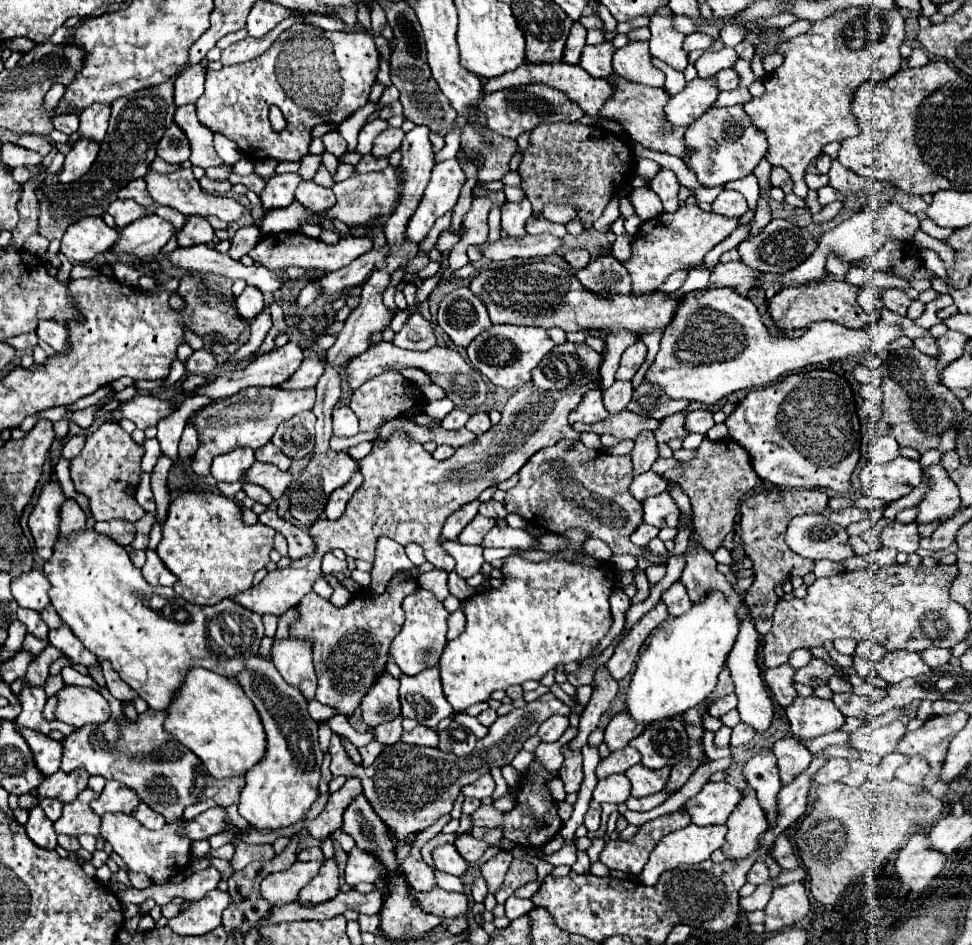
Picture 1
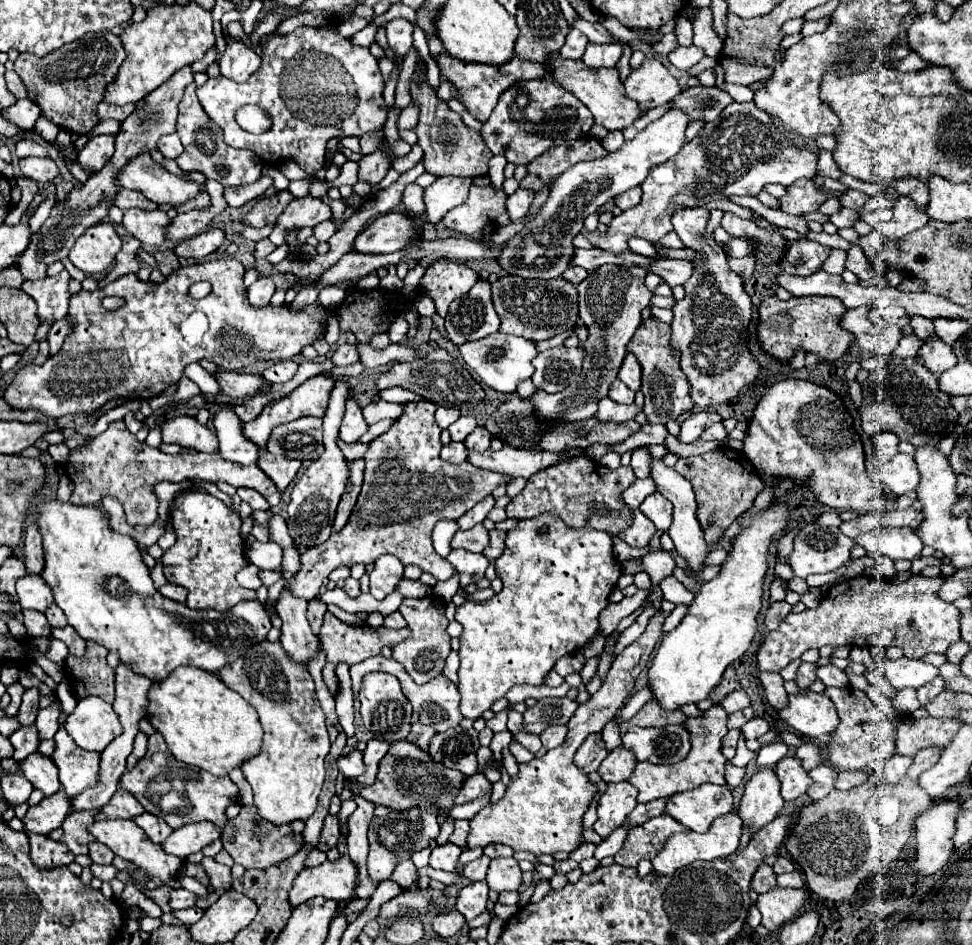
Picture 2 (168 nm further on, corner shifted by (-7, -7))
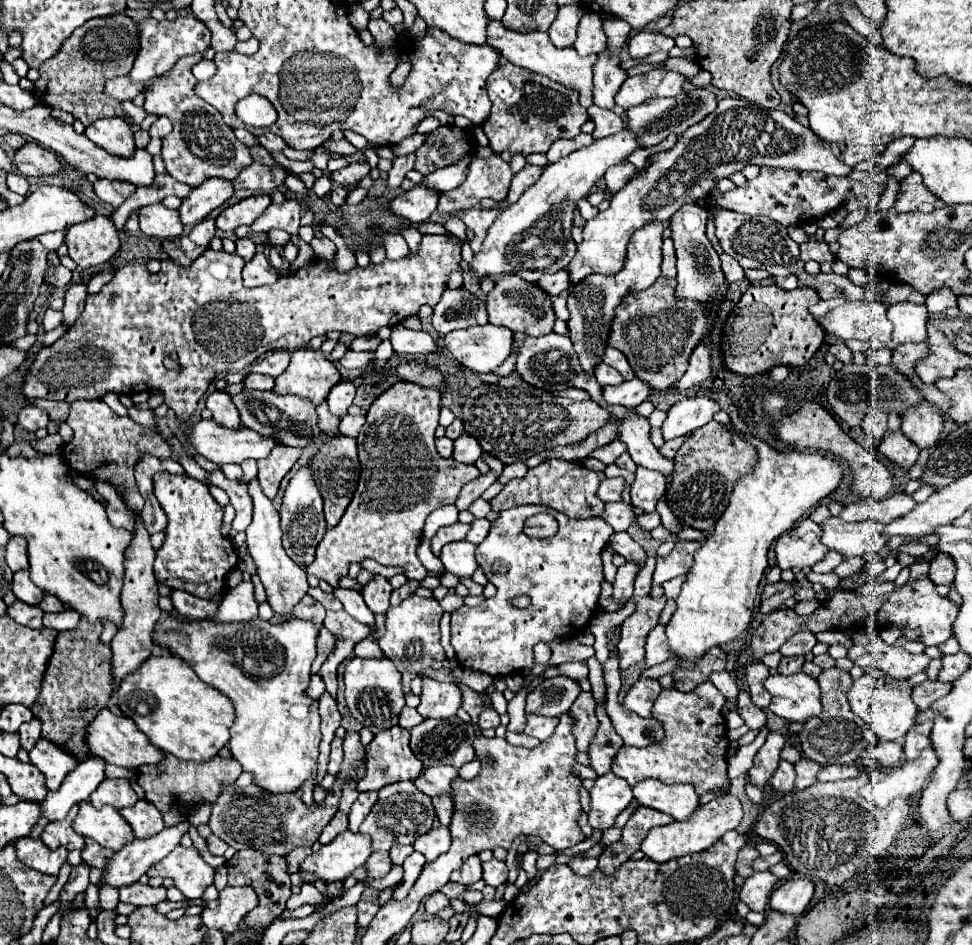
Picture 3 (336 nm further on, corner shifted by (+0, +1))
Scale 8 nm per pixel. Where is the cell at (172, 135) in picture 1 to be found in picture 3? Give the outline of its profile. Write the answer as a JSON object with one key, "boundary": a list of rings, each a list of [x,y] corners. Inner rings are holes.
{"boundary":[[[160,117],[160,119],[150,127],[150,137],[164,139],[164,137],[168,137],[168,135],[170,135],[170,131],[172,131],[172,123],[170,123],[170,119]]]}

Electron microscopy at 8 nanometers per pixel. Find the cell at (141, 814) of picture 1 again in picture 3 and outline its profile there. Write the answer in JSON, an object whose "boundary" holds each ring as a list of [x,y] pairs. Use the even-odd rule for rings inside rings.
{"boundary":[[[140,799],[134,807],[122,809],[120,815],[130,823],[130,827],[134,829],[138,839],[154,837],[164,827],[162,813],[154,805],[150,805],[148,801],[144,801],[144,799]]]}

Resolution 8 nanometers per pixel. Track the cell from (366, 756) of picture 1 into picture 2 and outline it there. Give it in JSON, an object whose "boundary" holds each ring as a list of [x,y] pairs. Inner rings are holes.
{"boundary":[[[351,751],[351,753],[347,753],[347,755],[341,755],[341,757],[337,759],[337,767],[339,767],[339,773],[341,773],[345,779],[363,775],[363,771],[365,771],[363,753]]]}

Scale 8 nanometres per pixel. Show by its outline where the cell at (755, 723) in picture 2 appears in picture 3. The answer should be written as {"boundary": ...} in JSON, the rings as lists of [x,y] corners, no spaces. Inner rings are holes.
{"boundary":[[[750,705],[750,707],[742,709],[740,717],[744,719],[744,723],[750,729],[762,729],[766,725],[766,713],[760,707],[756,707],[756,705]]]}

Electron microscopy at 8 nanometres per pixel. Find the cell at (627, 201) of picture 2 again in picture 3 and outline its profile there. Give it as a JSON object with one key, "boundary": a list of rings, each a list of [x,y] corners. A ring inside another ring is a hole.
{"boundary":[[[626,163],[626,165],[614,165],[614,169],[608,169],[606,175],[604,175],[604,181],[606,181],[606,187],[612,191],[612,193],[618,193],[620,189],[626,187],[626,183],[630,181],[630,177],[636,173],[636,167],[632,163]]]}

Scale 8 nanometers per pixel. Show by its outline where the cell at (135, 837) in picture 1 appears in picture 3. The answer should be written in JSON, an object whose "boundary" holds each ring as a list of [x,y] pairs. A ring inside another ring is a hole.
{"boundary":[[[80,803],[80,811],[72,827],[80,835],[98,841],[114,853],[136,839],[130,825],[126,825],[126,819],[114,807],[94,809],[90,803]]]}

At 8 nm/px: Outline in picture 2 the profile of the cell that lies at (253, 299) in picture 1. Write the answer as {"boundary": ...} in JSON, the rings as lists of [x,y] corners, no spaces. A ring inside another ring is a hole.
{"boundary":[[[259,277],[247,289],[247,293],[249,293],[249,301],[251,301],[253,307],[265,307],[275,293],[275,283],[271,281],[271,277]]]}

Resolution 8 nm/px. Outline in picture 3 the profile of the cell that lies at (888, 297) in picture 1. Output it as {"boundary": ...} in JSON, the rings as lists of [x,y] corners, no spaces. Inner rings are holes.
{"boundary":[[[846,301],[818,323],[840,339],[876,339],[880,343],[888,343],[894,329],[886,317],[886,307],[878,301]]]}

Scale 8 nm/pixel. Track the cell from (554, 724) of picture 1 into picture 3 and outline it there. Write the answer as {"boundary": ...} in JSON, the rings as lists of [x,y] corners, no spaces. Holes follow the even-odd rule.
{"boundary":[[[528,715],[528,723],[526,723],[524,733],[532,735],[532,737],[536,737],[540,741],[544,741],[544,739],[552,737],[556,725],[558,725],[556,717],[550,719],[550,717],[540,717],[540,715]]]}

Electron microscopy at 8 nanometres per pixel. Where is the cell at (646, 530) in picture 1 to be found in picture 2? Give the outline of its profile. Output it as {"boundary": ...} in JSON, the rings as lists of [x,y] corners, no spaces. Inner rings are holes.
{"boundary":[[[635,509],[631,527],[625,529],[625,533],[619,533],[619,539],[631,547],[645,547],[649,545],[649,539],[655,535],[655,531],[655,525],[639,509]]]}

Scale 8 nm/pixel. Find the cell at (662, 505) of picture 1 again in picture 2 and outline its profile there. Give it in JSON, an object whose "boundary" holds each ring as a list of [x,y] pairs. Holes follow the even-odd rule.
{"boundary":[[[651,493],[649,497],[645,497],[645,501],[641,503],[639,509],[655,523],[657,529],[663,529],[663,531],[669,529],[673,507],[661,493]]]}

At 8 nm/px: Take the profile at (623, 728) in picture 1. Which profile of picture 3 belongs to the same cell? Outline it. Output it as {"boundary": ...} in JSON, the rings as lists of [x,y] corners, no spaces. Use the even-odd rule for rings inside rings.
{"boundary":[[[638,679],[634,687],[628,691],[622,707],[638,713],[640,717],[652,717],[652,707],[662,687],[656,679]]]}

